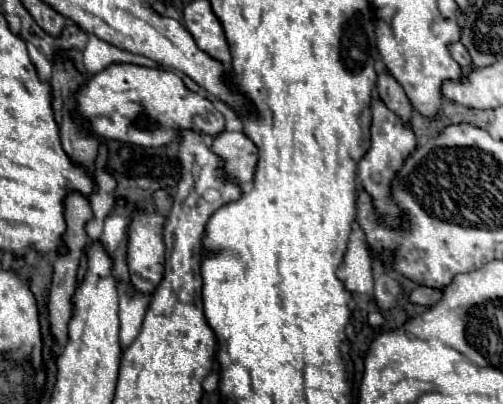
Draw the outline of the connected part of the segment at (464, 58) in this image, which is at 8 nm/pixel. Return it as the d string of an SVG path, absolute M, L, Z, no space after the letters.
M456 42L456 44L452 44L450 46L450 54L452 54L452 58L464 68L464 72L470 72L472 68L474 68L474 64L472 64L472 58L470 58L470 54L468 54L468 50L460 44L460 42Z

